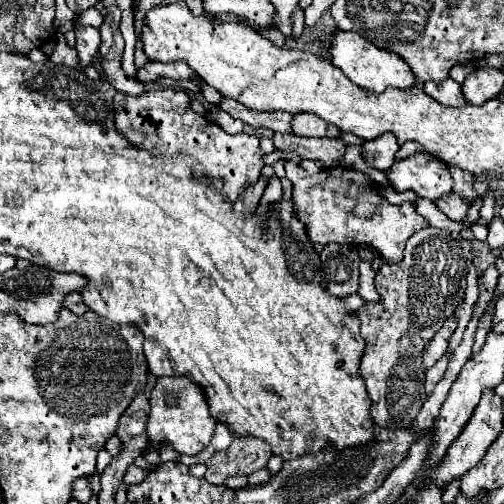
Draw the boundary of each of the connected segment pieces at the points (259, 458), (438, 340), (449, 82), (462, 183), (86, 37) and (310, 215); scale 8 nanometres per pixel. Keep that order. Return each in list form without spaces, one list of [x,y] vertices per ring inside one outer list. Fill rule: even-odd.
[[[238,436],[242,440],[240,452],[214,452],[206,462],[204,478],[212,484],[224,484],[230,476],[236,474],[252,474],[266,466],[272,456],[272,450],[264,440],[254,436]]]
[[[450,316],[450,318],[446,318],[446,322],[444,322],[444,326],[434,334],[434,338],[428,342],[428,346],[424,348],[424,352],[422,352],[422,368],[424,370],[428,370],[430,366],[434,366],[442,356],[444,356],[444,352],[446,352],[446,348],[448,348],[448,338],[452,336],[452,332],[456,330],[456,316]]]
[[[446,78],[442,82],[428,80],[424,84],[424,92],[444,106],[464,106],[464,102],[466,102],[466,98],[462,94],[462,86],[458,82],[454,82],[452,78]]]
[[[450,166],[450,172],[452,172],[452,178],[454,178],[454,188],[452,190],[456,194],[464,196],[466,200],[474,202],[478,198],[478,192],[472,188],[472,184],[474,184],[472,176],[468,176],[468,172],[460,172],[458,168],[452,168],[452,166]]]
[[[86,26],[86,28],[76,28],[76,52],[80,58],[78,70],[86,70],[92,66],[96,54],[100,50],[100,30]]]
[[[288,160],[286,162],[286,178],[292,182],[292,216],[296,220],[300,220],[304,224],[304,230],[310,238],[310,242],[318,242],[318,244],[328,244],[328,242],[336,242],[342,246],[372,246],[374,250],[380,252],[380,256],[388,262],[400,262],[400,258],[404,256],[404,244],[406,240],[428,226],[428,222],[416,212],[416,206],[412,202],[404,202],[404,204],[390,204],[384,196],[378,194],[378,188],[374,184],[374,180],[360,172],[360,170],[352,170],[352,168],[344,168],[344,166],[332,166],[332,168],[324,168],[320,174],[316,176],[308,176],[296,162]]]

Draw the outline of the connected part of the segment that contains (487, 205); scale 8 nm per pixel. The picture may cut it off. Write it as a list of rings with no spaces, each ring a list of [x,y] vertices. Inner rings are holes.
[[[486,192],[484,194],[484,206],[480,208],[480,218],[476,224],[482,224],[482,226],[488,226],[488,222],[494,218],[494,192]]]

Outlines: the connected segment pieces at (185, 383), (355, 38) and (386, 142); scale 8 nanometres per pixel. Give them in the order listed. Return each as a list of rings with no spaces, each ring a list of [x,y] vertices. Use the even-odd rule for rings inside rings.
[[[188,376],[158,378],[150,394],[150,414],[146,424],[152,448],[158,450],[162,442],[168,442],[180,454],[198,454],[210,444],[214,430],[216,430],[216,420],[210,414],[210,406],[200,384],[194,384],[192,380],[188,380]]]
[[[334,30],[330,44],[328,44],[328,54],[334,66],[338,66],[354,84],[358,84],[360,88],[372,90],[376,94],[384,92],[388,86],[394,88],[410,88],[414,86],[416,78],[412,76],[412,70],[408,68],[408,64],[404,60],[400,60],[400,56],[396,56],[394,52],[388,50],[380,50],[374,44],[368,44],[368,40],[364,40],[358,32],[342,32],[342,30]]]
[[[384,134],[362,144],[362,158],[368,166],[386,172],[394,164],[394,154],[398,152],[398,148],[400,146],[396,138],[392,134]]]

